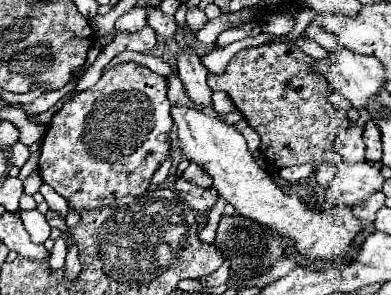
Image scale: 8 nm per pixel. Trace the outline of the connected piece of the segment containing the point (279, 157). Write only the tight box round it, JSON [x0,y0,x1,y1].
[209,43,349,169]

